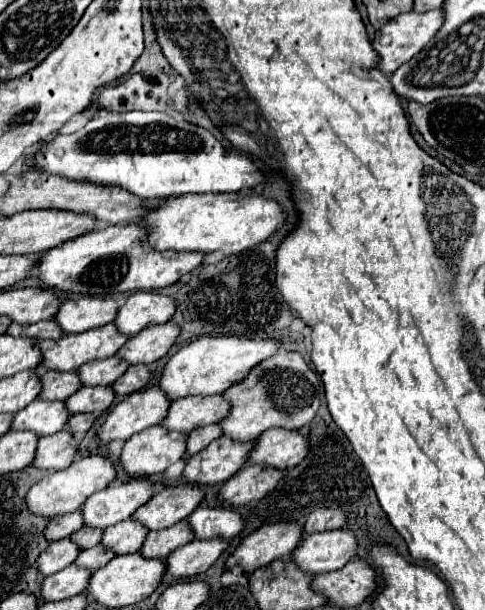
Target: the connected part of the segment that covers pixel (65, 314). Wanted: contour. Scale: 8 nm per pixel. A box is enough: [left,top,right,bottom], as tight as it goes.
[54,297,120,333]

